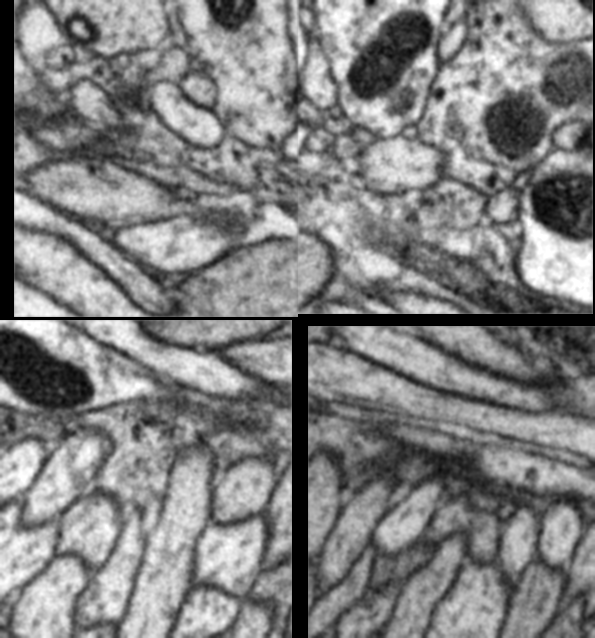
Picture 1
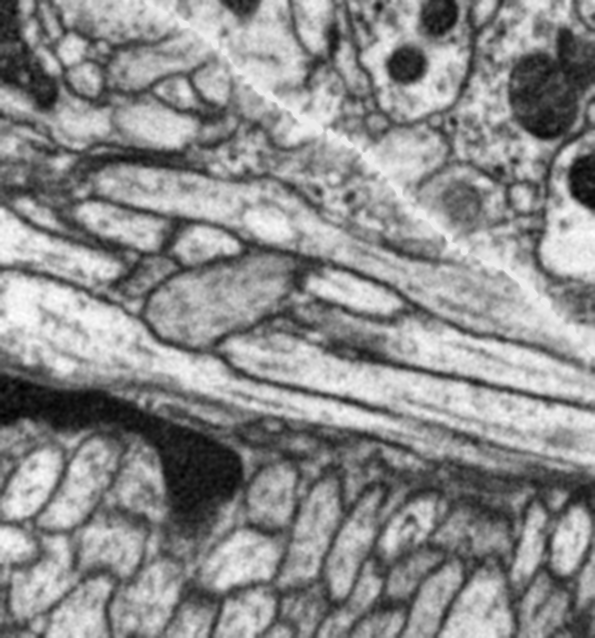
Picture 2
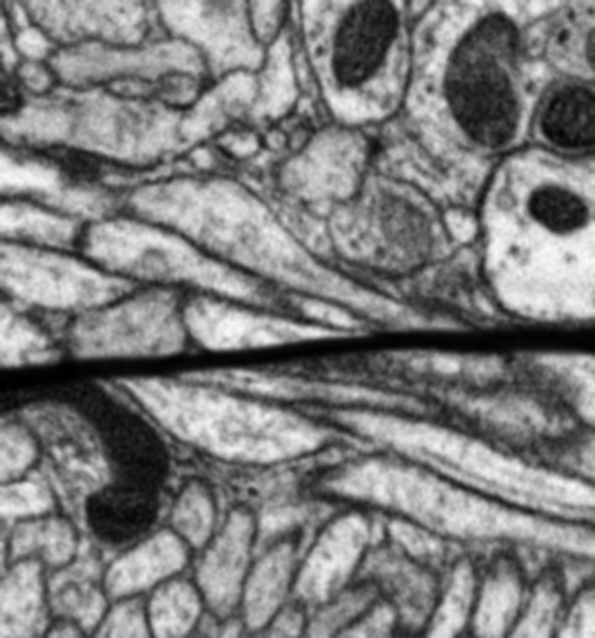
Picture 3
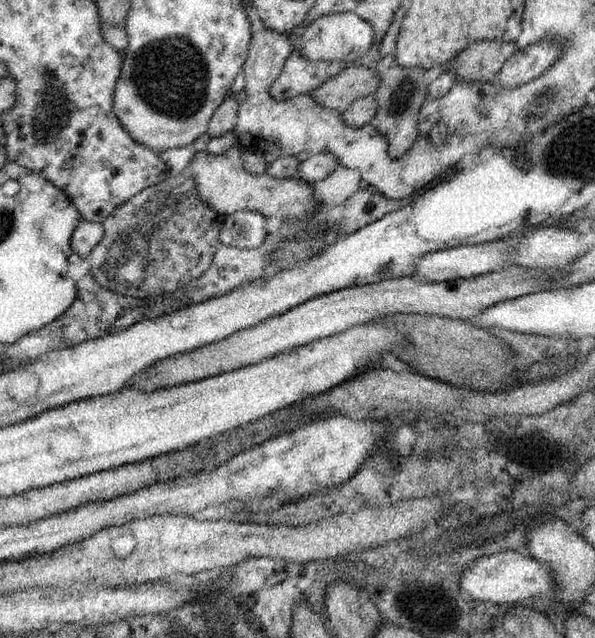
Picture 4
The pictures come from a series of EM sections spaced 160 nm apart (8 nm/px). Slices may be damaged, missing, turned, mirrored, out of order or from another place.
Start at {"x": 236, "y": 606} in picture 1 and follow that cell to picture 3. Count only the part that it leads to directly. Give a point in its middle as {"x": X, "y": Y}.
{"x": 172, "y": 609}

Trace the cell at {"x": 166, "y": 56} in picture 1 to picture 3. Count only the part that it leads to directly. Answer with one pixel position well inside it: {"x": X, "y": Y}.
{"x": 91, "y": 63}

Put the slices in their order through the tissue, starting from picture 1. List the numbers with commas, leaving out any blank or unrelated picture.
1, 2, 3, 4

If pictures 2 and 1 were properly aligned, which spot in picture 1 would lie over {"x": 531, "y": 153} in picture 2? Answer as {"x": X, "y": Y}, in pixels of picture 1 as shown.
{"x": 496, "y": 170}

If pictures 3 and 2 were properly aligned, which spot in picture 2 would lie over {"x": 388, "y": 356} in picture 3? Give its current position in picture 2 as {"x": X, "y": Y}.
{"x": 441, "y": 380}

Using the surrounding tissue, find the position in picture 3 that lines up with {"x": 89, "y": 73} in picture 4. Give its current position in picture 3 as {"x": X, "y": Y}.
{"x": 434, "y": 32}

